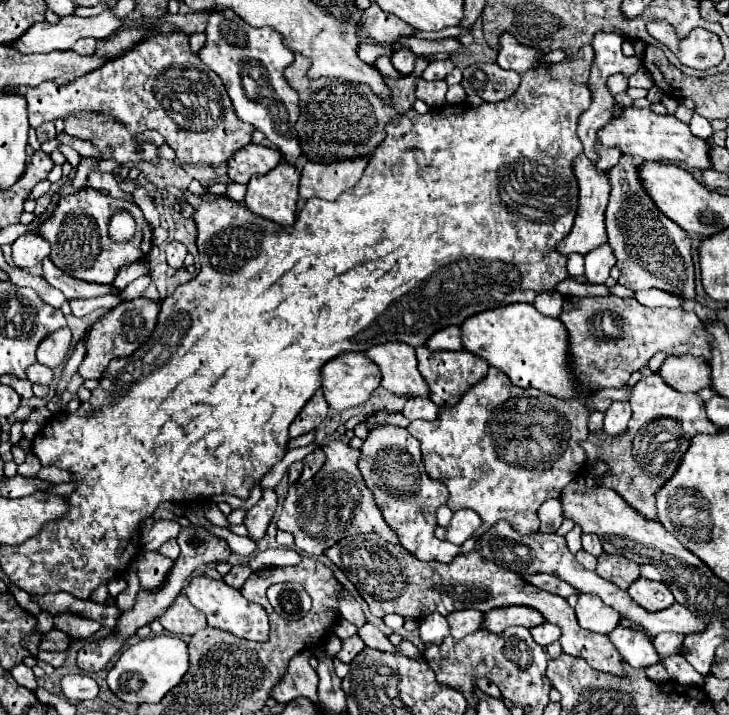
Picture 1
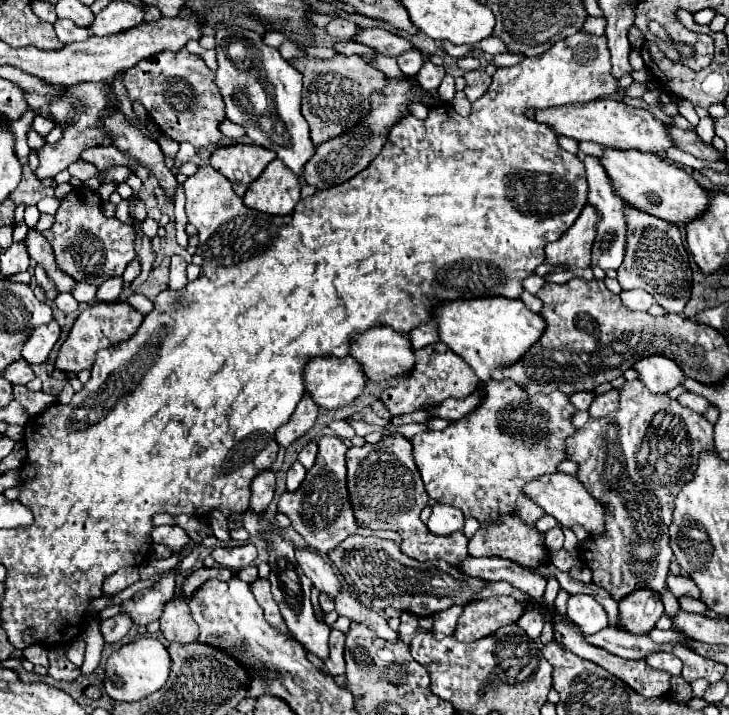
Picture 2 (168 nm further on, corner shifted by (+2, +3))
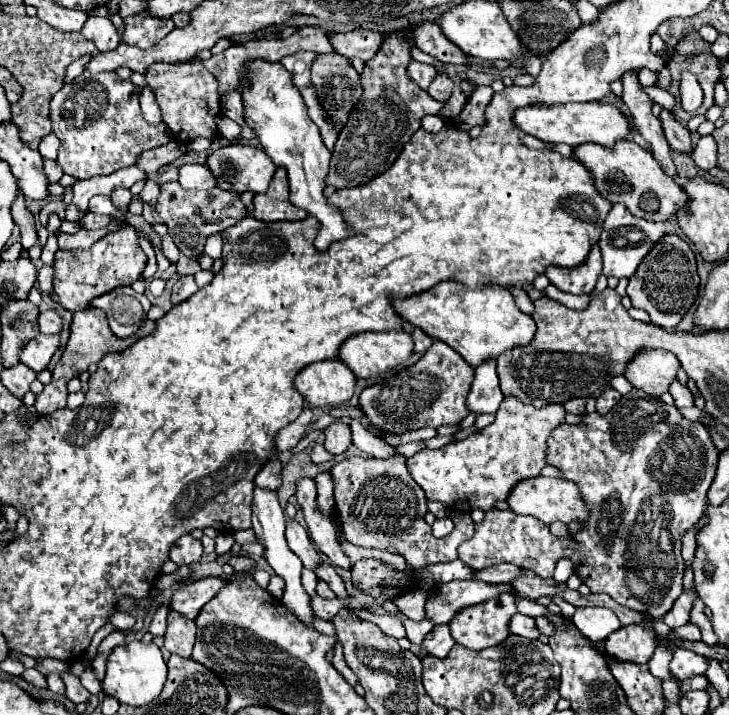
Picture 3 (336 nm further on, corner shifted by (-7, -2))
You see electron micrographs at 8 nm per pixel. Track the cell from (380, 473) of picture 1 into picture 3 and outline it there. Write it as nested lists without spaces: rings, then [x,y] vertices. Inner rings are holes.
[[[396,455],[390,459],[374,457],[348,457],[330,469],[334,477],[334,501],[342,521],[344,537],[358,547],[376,547],[390,553],[400,553],[410,567],[426,567],[442,561],[458,559],[458,545],[474,535],[474,521],[470,513],[454,511],[453,531],[442,539],[432,535],[430,525],[424,521],[426,495],[422,487],[412,481],[406,469],[406,457]]]

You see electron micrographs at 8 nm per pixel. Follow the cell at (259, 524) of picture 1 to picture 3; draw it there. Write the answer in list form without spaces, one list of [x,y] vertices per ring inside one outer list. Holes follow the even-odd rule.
[[[270,455],[266,465],[258,471],[258,477],[254,477],[254,483],[256,483],[256,487],[276,491],[280,487],[280,483],[282,483],[280,473],[282,473],[282,465],[280,465],[278,455]]]

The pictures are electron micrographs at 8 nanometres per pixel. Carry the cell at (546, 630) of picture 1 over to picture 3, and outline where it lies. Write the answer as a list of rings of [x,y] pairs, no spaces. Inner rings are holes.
[[[516,613],[510,619],[508,629],[510,629],[512,635],[520,635],[520,637],[526,637],[526,639],[538,639],[538,635],[540,635],[540,631],[534,625],[534,619],[526,617],[526,615],[520,615],[520,613]]]

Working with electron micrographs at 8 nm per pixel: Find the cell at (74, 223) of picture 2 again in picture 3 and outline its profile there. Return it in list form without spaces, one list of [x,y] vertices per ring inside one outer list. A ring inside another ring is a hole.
[[[126,225],[114,233],[108,233],[88,249],[80,251],[62,251],[58,249],[54,259],[54,277],[50,299],[62,305],[66,311],[82,311],[88,307],[92,297],[100,297],[122,285],[132,285],[140,279],[146,267],[146,253],[138,243],[136,229]]]

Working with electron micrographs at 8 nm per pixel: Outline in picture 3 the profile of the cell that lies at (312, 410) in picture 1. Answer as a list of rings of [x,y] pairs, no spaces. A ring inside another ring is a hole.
[[[304,409],[296,421],[282,427],[280,433],[276,433],[276,449],[278,451],[290,451],[306,435],[310,419],[312,419],[312,411]]]

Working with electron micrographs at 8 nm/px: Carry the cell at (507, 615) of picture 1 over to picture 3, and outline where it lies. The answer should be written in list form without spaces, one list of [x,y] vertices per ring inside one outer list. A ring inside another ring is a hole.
[[[502,593],[502,597],[462,609],[462,613],[448,623],[450,635],[456,643],[474,651],[494,647],[508,637],[508,623],[514,613],[514,595]]]

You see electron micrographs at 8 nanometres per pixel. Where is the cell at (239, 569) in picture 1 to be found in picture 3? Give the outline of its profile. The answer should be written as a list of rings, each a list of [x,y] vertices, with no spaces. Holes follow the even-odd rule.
[[[204,577],[184,583],[174,591],[170,599],[170,609],[182,613],[188,619],[196,619],[200,609],[222,589],[222,585],[226,585],[226,581],[220,577]]]

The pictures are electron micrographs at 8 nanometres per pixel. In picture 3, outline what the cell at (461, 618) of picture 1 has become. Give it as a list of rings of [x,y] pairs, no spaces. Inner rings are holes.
[[[434,625],[432,633],[428,633],[422,641],[422,647],[426,653],[430,653],[432,657],[446,657],[446,653],[452,649],[454,639],[450,637],[450,629],[448,625]]]

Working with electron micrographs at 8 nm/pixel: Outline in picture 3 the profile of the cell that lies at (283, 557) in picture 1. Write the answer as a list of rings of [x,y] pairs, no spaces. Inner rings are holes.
[[[288,519],[288,523],[286,523],[286,539],[290,543],[290,549],[301,559],[303,566],[314,571],[321,563],[321,558],[312,547],[308,531],[296,519]]]

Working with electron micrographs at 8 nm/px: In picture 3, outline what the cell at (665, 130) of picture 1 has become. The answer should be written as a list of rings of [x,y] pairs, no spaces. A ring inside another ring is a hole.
[[[600,101],[570,105],[526,105],[514,113],[514,125],[518,125],[520,131],[534,135],[540,141],[566,143],[572,147],[582,143],[598,143],[604,147],[612,147],[620,139],[630,139],[628,117],[622,115],[618,107]]]

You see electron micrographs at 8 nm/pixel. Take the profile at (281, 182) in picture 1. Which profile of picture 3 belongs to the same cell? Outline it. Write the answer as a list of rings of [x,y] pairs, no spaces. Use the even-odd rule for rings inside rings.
[[[284,167],[276,169],[266,193],[254,195],[252,215],[256,219],[268,221],[268,223],[272,223],[272,221],[300,221],[300,219],[308,217],[308,213],[294,207],[288,199],[288,177],[286,177]]]

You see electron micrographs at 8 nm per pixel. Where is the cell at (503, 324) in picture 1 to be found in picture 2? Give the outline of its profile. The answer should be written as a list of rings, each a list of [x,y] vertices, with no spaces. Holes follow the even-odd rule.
[[[499,296],[443,304],[435,312],[435,322],[439,326],[441,342],[459,354],[475,370],[481,382],[491,380],[493,368],[507,368],[509,364],[521,360],[521,356],[537,344],[537,338],[541,338],[541,332],[545,330],[541,316],[533,314],[521,300],[505,300]]]

